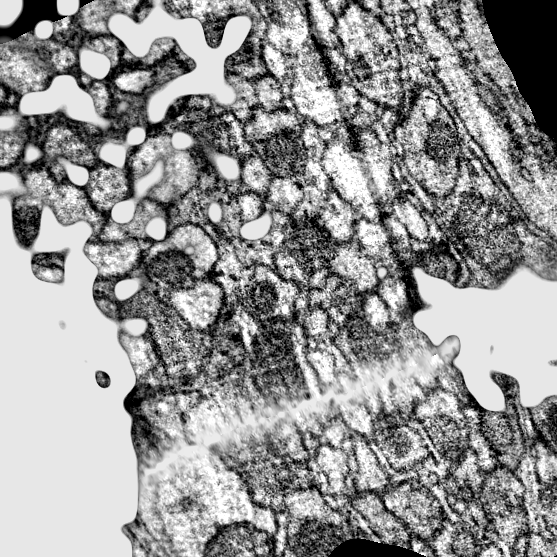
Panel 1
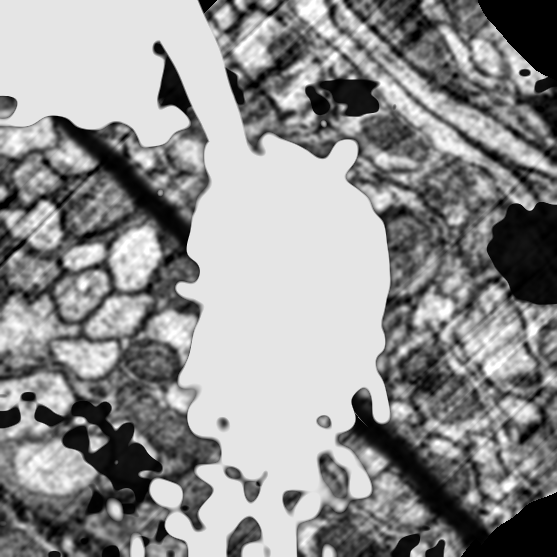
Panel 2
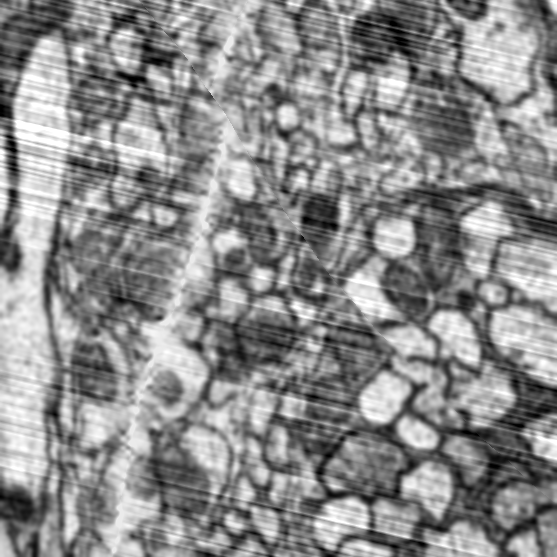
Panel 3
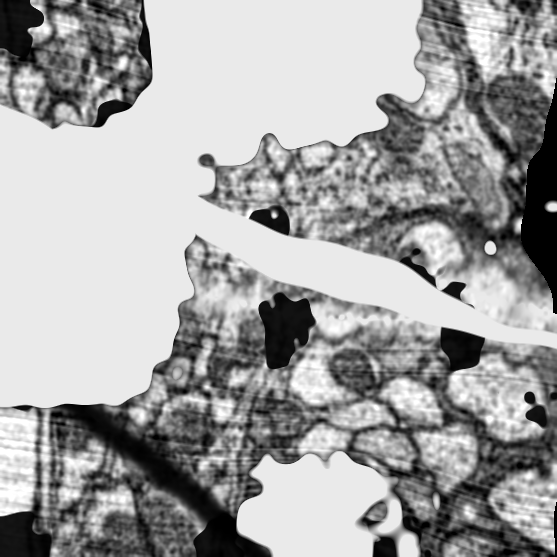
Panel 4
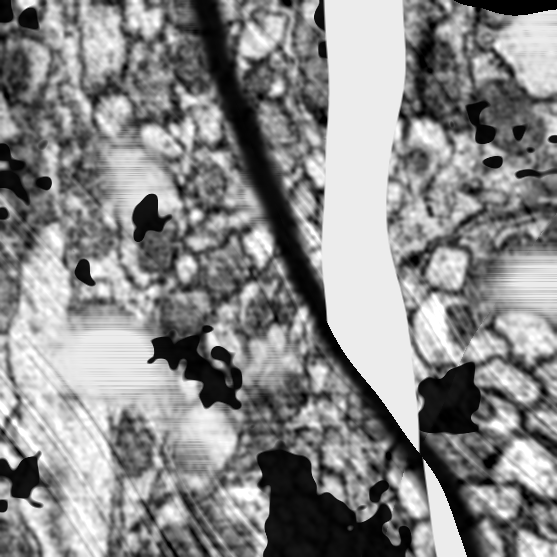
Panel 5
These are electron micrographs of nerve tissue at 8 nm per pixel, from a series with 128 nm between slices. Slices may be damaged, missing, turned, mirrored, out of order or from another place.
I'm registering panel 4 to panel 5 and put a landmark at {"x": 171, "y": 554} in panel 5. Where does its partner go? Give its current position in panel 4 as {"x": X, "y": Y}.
{"x": 115, "y": 556}

